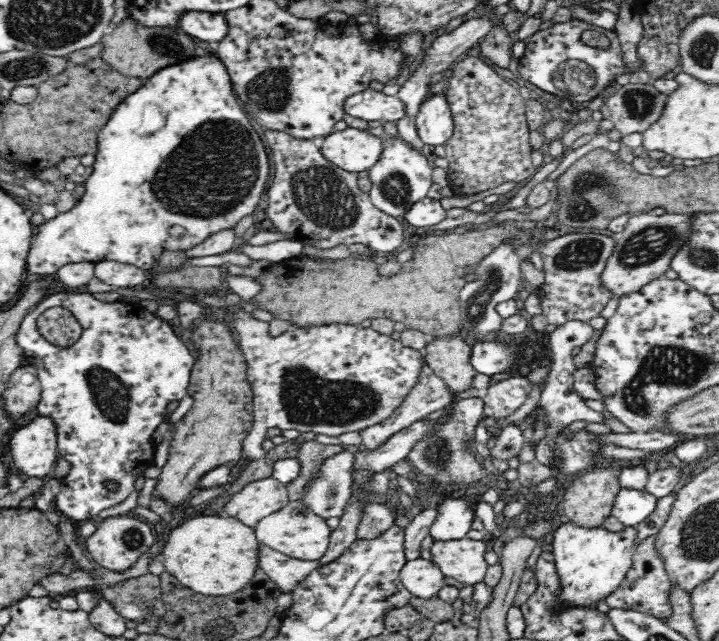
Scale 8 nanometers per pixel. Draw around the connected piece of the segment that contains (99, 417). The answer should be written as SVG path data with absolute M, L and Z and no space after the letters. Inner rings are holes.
M55 293L41 300L24 318L17 334L18 347L22 348L24 361L34 366L40 382L42 401L38 405L39 416L49 418L55 426L57 452L72 464L72 470L61 481L62 488L52 503L63 518L77 524L95 520L100 510L126 500L132 494L134 483L147 468L153 466L155 445L152 443L152 432L162 421L166 421L166 405L180 401L187 396L190 373L195 365L195 358L186 346L186 339L174 334L172 326L157 318L140 303L118 300L108 304L98 302L89 293ZM62 306L68 309L82 328L81 338L68 349L53 346L38 333L36 321L40 314L49 308ZM104 480L119 482L119 490L111 492L102 485Z

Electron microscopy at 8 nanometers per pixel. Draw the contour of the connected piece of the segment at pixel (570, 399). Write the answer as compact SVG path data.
M568 320L565 324L558 326L549 336L549 345L552 349L550 371L546 376L546 385L540 398L539 406L545 412L547 421L546 436L536 445L536 460L544 465L545 468L554 469L554 461L557 457L556 438L572 422L583 420L584 422L599 422L605 418L598 411L594 411L584 404L584 399L572 391L573 377L572 373L576 370L573 364L572 351L575 348L582 347L586 344L594 333L594 328L590 326L589 321Z

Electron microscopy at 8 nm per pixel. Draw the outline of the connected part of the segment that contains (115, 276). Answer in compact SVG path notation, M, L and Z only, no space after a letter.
M102 261L95 263L95 277L115 288L132 288L142 285L146 278L146 272L137 266L115 261Z

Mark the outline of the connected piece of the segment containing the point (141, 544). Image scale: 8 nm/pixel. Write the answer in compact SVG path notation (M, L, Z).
M128 512L98 520L96 525L95 532L85 538L83 546L92 561L110 570L126 570L156 540L157 529L149 521L144 522L136 516L130 516Z

